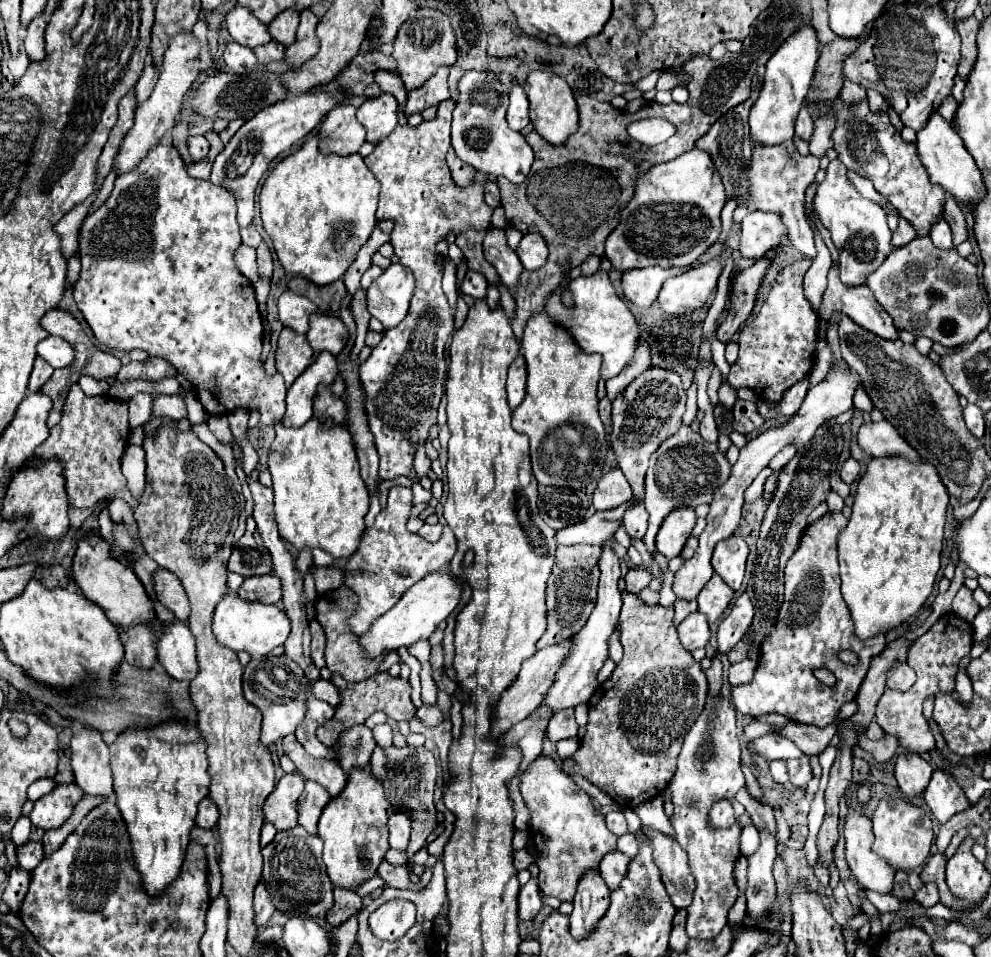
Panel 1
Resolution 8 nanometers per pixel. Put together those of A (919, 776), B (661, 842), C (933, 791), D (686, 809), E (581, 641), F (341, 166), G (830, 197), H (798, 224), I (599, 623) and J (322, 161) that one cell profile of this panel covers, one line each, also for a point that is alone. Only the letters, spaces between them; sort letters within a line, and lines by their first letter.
A
B
C
D
E I
F J
G
H

